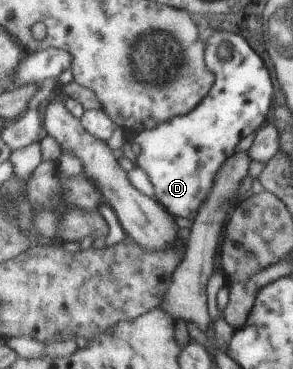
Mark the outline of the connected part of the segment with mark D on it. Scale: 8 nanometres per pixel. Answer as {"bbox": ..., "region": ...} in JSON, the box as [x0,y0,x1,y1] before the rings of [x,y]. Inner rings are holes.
{"bbox":[133,30,273,219],"region":[[[213,30],[213,34],[204,42],[205,67],[214,75],[214,82],[209,93],[185,115],[172,117],[170,120],[154,128],[140,131],[133,138],[133,143],[139,146],[137,167],[141,168],[153,182],[154,199],[171,216],[191,219],[198,207],[204,202],[212,186],[212,177],[219,166],[233,154],[234,146],[247,135],[265,122],[265,114],[271,106],[271,92],[273,84],[271,78],[259,60],[259,56],[245,44],[243,38],[223,30]],[[227,40],[231,46],[231,56],[227,60],[217,58],[217,46]]]}

